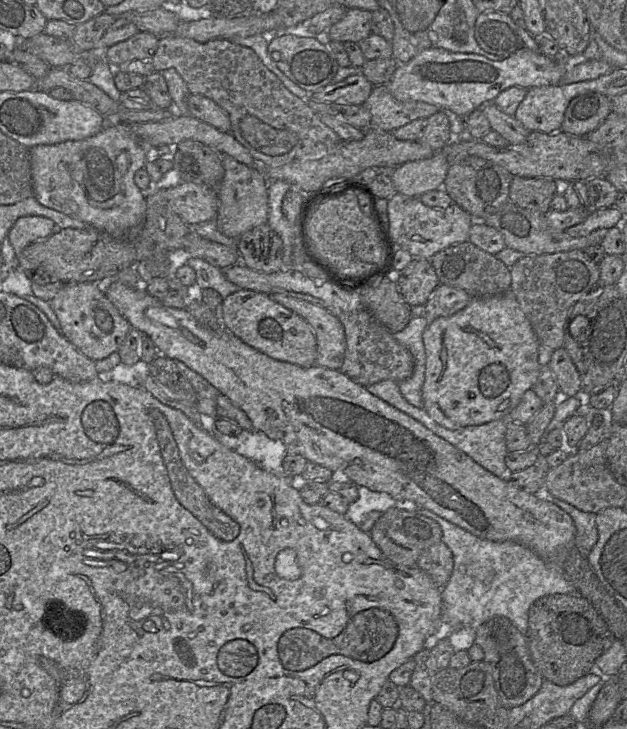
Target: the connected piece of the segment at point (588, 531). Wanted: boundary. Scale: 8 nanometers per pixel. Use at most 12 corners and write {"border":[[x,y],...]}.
{"border":[[553,496],[570,515],[575,546],[587,555],[598,540],[596,514],[579,510]]}

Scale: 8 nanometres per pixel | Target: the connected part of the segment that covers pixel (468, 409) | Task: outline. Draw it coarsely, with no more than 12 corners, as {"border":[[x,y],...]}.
{"border":[[510,289],[429,322],[423,409],[505,418],[541,369]]}

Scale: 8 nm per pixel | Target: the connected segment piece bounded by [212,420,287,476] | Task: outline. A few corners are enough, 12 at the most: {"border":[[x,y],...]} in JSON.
{"border":[[264,433],[212,434],[227,448],[276,476],[285,476],[285,445]]}

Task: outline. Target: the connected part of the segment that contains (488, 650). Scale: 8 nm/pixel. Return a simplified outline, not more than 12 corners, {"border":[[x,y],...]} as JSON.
{"border":[[504,616],[475,629],[506,709],[544,680],[526,637]]}

